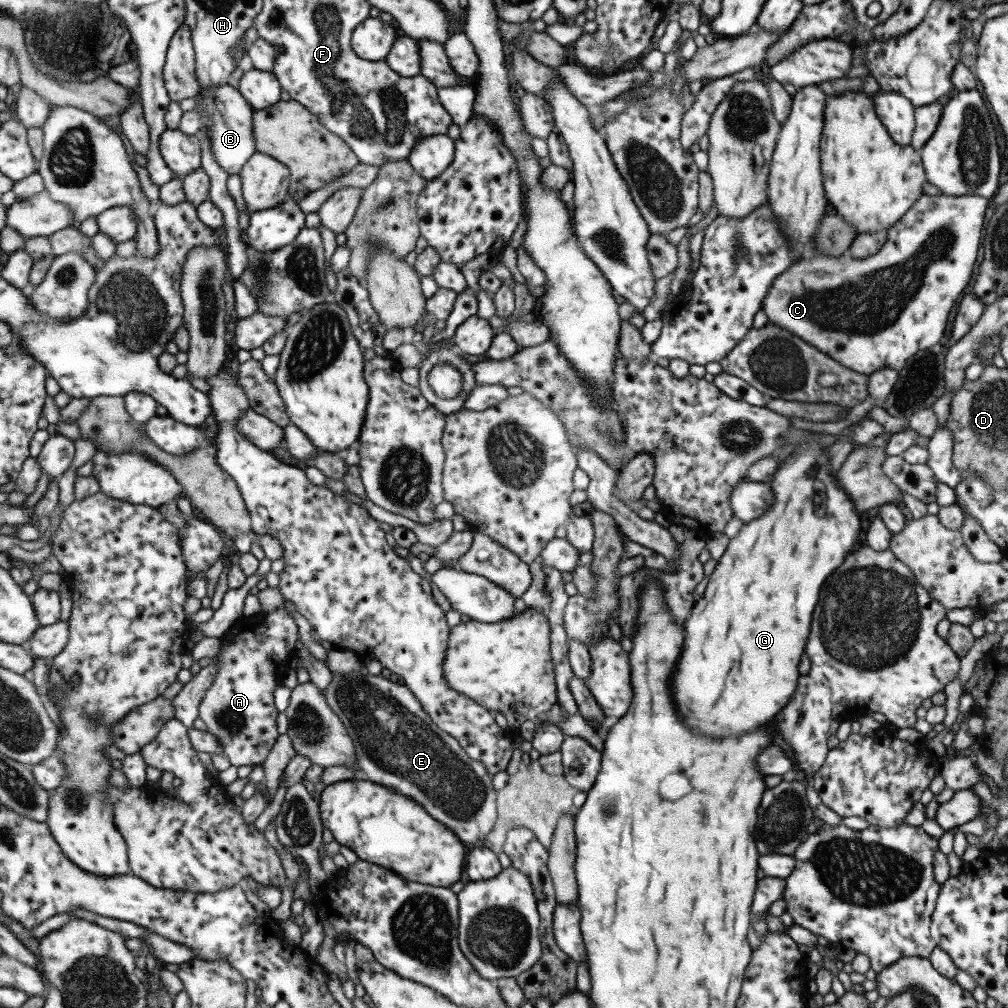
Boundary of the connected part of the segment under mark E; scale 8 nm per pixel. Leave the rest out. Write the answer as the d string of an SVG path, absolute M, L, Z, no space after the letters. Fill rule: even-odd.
M351 671L345 675L331 673L331 681L322 693L326 705L339 717L352 738L361 777L381 786L395 788L397 793L413 798L427 810L427 814L431 814L431 818L451 830L466 847L482 847L483 838L491 832L497 820L496 791L491 787L491 774L480 762L470 760L452 736L430 722L407 686L399 685L393 677Z

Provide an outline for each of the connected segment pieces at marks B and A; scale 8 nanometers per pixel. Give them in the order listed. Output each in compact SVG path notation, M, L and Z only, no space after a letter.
M222 84L214 87L199 87L194 96L194 111L201 118L208 116L211 128L208 136L209 150L213 160L228 174L238 174L247 159L256 151L251 133L251 119L254 108L239 94L234 84Z
M281 606L275 611L261 612L253 616L240 616L230 630L221 637L220 649L210 660L218 666L213 682L204 692L198 704L198 717L201 718L207 732L222 744L222 755L227 758L231 766L259 765L264 756L271 750L271 745L277 738L275 716L277 711L273 707L273 690L279 685L279 680L289 670L290 660L296 655L295 640L298 638L297 626Z

